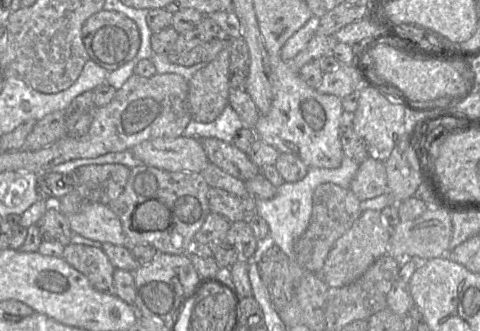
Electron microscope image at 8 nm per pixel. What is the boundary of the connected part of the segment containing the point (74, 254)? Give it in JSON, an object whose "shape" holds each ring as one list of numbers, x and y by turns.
{"shape":[[70,243,64,247,62,258,86,276,95,289,114,294,115,267,102,249]]}

